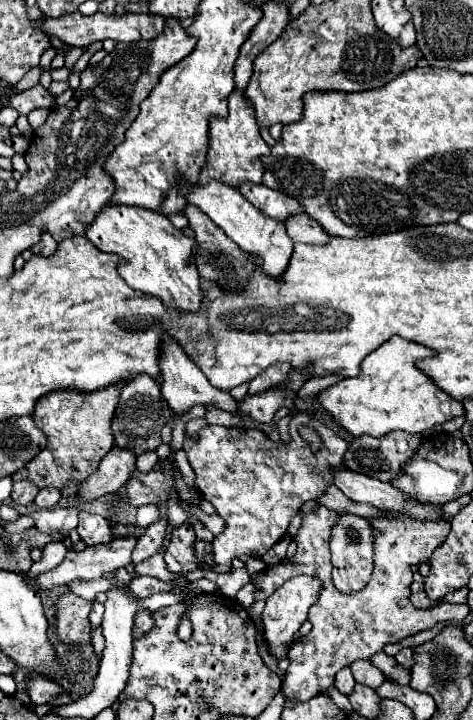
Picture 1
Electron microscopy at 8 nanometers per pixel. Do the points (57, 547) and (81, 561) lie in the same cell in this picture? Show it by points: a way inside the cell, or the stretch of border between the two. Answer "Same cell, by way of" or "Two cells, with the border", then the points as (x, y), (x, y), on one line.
Two cells, with the border (29, 571), (32, 576), (36, 576), (40, 573), (47, 572), (47, 570), (55, 568), (56, 565), (59, 565), (65, 559), (66, 553), (68, 551)

